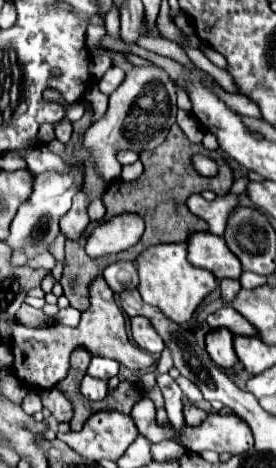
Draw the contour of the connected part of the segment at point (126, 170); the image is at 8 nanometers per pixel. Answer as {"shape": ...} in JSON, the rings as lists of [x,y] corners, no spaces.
{"shape":[[[137,160],[137,162],[131,164],[131,166],[123,166],[121,178],[123,178],[125,182],[133,182],[133,180],[137,180],[137,178],[141,176],[141,172],[143,172],[143,164],[141,164],[141,160]]]}

